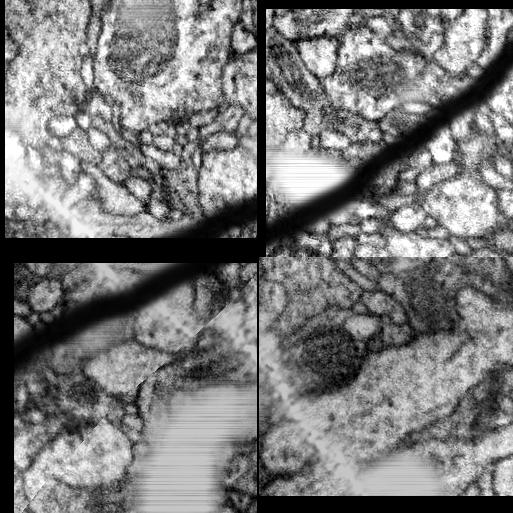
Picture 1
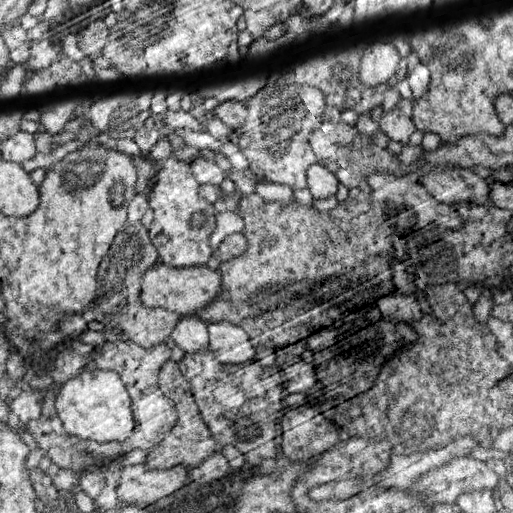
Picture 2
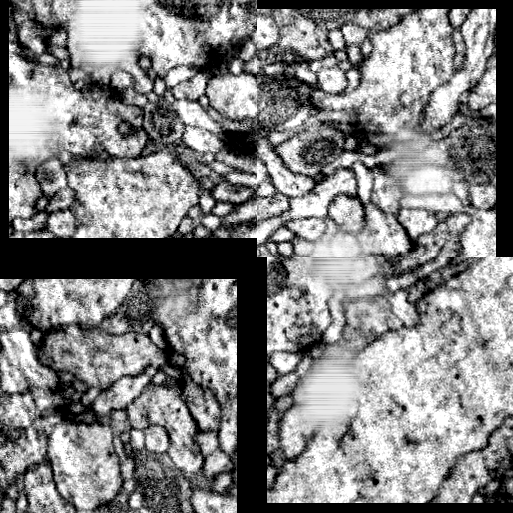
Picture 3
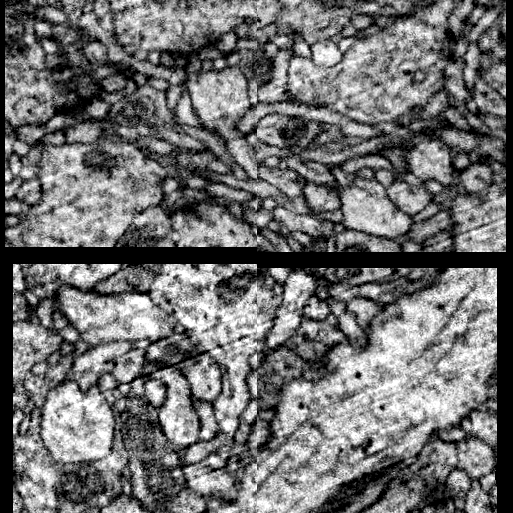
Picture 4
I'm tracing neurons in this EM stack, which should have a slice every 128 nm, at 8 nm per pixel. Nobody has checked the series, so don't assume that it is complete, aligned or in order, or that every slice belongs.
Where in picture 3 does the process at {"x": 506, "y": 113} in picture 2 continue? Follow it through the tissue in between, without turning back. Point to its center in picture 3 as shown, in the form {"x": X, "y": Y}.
{"x": 482, "y": 195}

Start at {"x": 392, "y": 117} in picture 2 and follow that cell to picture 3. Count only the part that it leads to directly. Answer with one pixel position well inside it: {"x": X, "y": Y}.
{"x": 417, "y": 221}

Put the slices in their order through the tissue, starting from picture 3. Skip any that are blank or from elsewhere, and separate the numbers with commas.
3, 4, 1, 2

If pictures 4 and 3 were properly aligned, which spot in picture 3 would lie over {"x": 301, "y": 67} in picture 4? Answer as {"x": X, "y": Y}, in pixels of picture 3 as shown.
{"x": 308, "y": 94}

